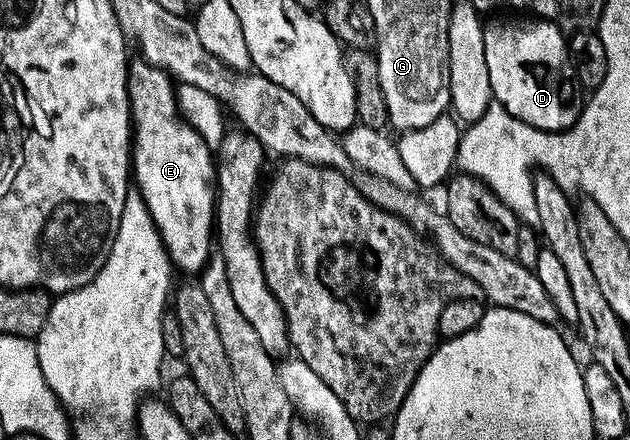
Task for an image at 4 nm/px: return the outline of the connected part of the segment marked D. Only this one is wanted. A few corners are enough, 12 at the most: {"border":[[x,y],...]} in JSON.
{"border":[[550,18],[482,29],[493,99],[565,132],[583,97]]}

